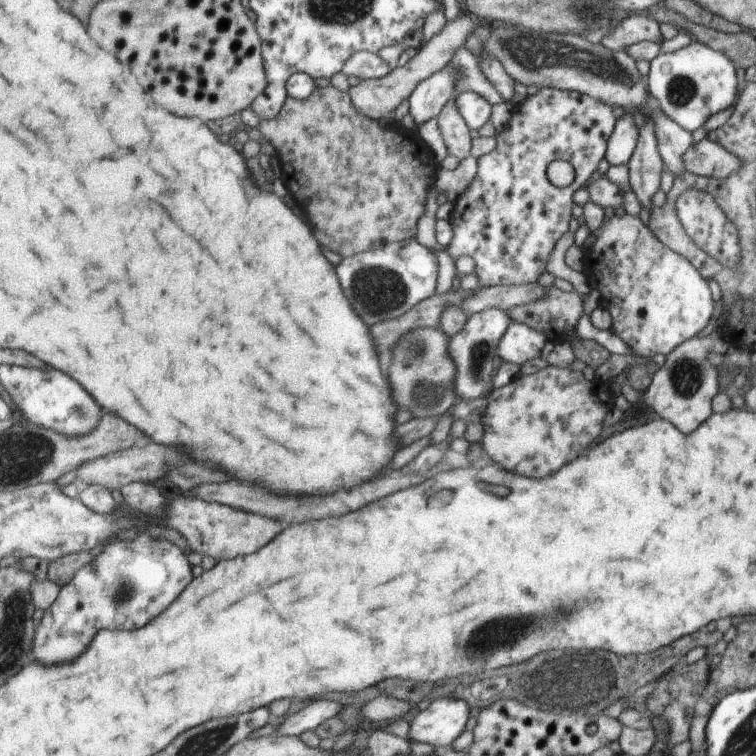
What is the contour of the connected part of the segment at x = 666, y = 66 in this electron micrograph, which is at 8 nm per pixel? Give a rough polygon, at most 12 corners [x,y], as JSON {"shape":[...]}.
{"shape":[[695,40],[652,58],[653,104],[687,132],[735,98],[729,58]]}

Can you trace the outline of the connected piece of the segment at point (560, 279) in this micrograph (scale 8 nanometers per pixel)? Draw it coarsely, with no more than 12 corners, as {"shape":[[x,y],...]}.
{"shape":[[573,233],[558,238],[547,260],[558,283],[583,296],[591,286],[582,273],[571,270],[564,261],[573,244]]}

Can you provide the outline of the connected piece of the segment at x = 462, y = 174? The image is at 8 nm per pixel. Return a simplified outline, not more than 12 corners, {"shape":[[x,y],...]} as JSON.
{"shape":[[471,154],[455,170],[437,168],[437,193],[453,202],[475,178],[477,158]]}

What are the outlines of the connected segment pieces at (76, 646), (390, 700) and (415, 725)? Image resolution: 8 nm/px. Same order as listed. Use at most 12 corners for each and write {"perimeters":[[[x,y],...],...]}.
{"perimeters":[[[114,538],[43,611],[35,662],[145,626],[191,584],[185,550]],[[380,694],[360,705],[369,722],[403,718],[416,704]],[[439,698],[418,710],[407,739],[445,747],[463,732],[467,706]]]}

